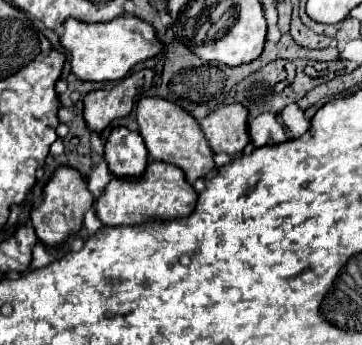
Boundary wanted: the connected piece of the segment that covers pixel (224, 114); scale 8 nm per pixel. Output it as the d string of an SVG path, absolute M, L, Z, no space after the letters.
M230 104L214 110L200 122L214 154L224 152L236 156L246 148L250 142L246 118L248 112L242 104Z

